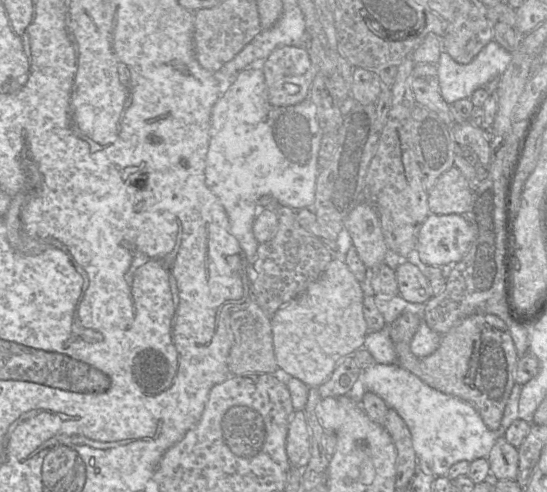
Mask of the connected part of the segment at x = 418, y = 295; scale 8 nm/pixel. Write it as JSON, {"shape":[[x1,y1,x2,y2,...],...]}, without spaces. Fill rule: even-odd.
{"shape":[[402,262,396,269,399,295,411,303,426,303,432,296,430,281,420,269,410,263]]}

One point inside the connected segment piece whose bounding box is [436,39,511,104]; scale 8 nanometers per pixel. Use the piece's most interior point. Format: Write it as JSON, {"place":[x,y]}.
{"place":[457,81]}

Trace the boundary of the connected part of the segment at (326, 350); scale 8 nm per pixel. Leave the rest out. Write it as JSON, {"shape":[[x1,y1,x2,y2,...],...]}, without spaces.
{"shape":[[332,259,316,281,273,315,271,327,278,367,308,387,319,387,323,384,343,359,354,357,358,350,364,348,369,331,363,313,363,300,361,283,347,264,339,259]]}

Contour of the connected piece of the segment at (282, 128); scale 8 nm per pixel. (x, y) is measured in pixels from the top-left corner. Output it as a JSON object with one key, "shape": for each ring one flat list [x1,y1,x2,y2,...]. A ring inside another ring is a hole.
{"shape":[[246,68,240,71,214,105,206,158,206,184,225,208,231,233,238,240,250,266,256,259,259,245,253,233,253,225,257,216,257,201,261,196,271,195,280,205,291,209,313,206,322,136,323,130,317,119,316,106,310,99,286,107,270,104,262,69]]}

